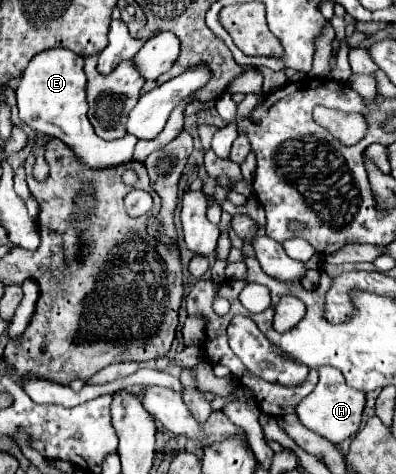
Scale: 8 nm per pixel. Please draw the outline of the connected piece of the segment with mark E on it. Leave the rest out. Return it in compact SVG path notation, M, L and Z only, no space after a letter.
M48 49L38 53L22 71L22 79L16 87L20 119L36 133L50 135L66 143L78 161L90 169L106 169L128 163L132 161L134 145L138 139L134 139L134 135L125 135L120 139L105 141L94 133L86 117L86 75L82 65L84 59L70 49Z

